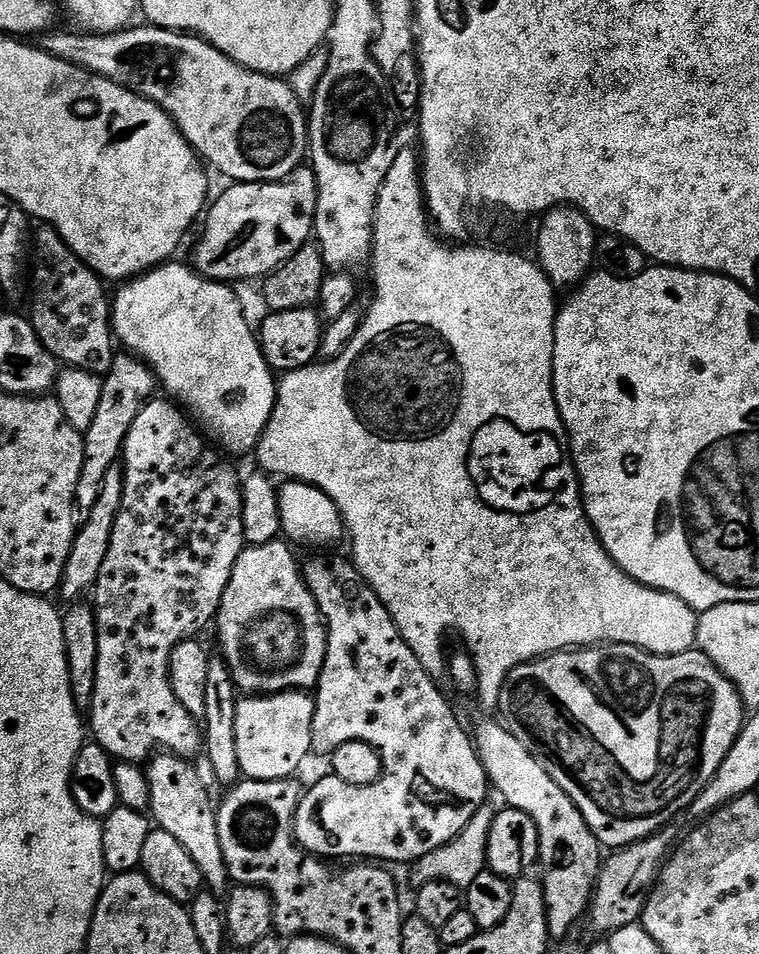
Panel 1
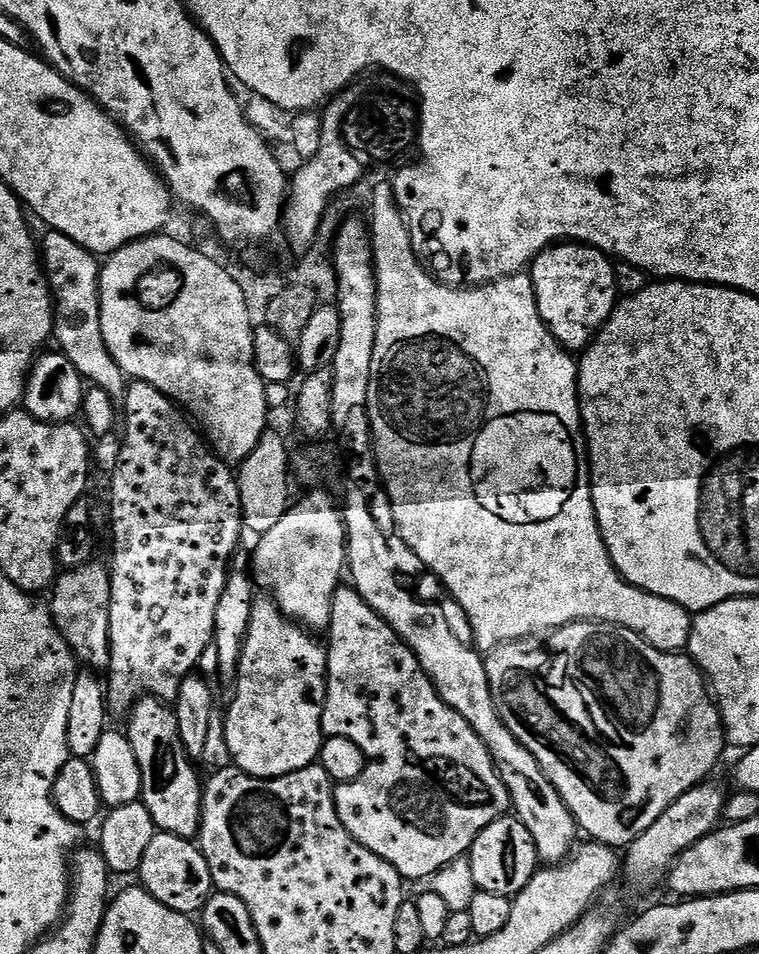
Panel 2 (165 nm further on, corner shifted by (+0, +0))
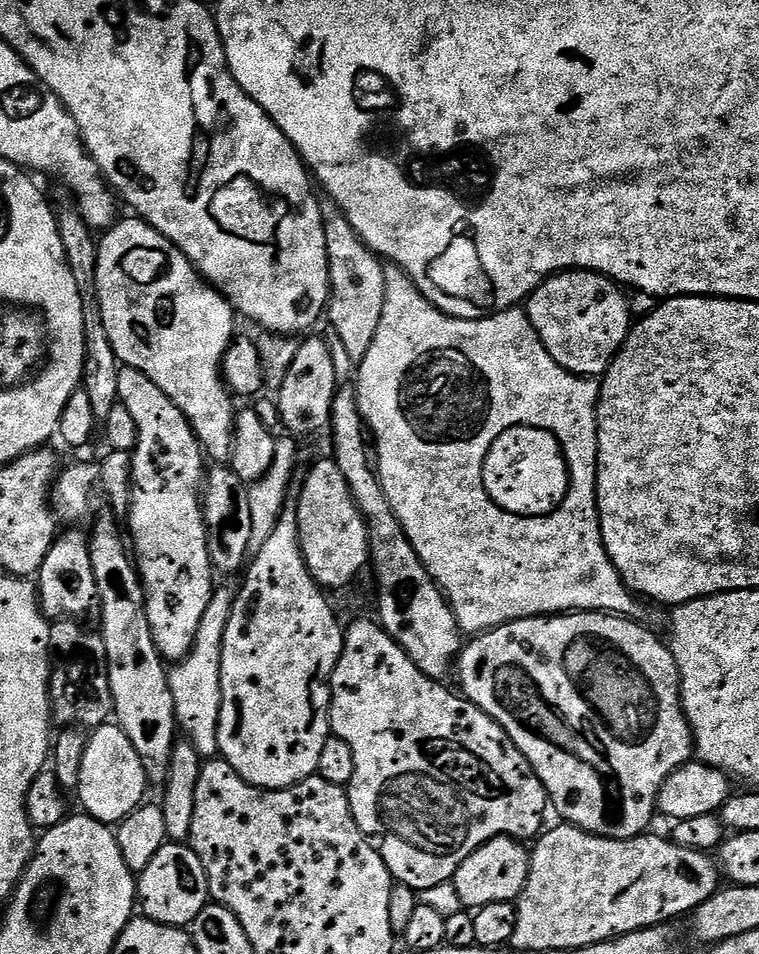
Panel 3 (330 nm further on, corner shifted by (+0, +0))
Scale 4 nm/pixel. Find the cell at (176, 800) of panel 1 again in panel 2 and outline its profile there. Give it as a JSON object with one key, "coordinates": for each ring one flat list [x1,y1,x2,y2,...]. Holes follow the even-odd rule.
{"coordinates":[[145,698,135,704,126,723,128,741,130,746,134,746,138,770,142,770,140,800,146,810,150,810,150,818,154,818,157,829,183,840,199,837,202,776,196,773,192,765,195,763,182,746,175,711,163,700]]}

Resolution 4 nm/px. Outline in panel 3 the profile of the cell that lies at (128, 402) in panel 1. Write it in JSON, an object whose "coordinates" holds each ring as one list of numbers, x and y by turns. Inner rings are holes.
{"coordinates":[[72,526,69,532,61,531,46,554,38,573,38,599,40,610,49,621,74,620,88,622,97,615,100,606,98,586,94,582,94,566,90,562,88,536]]}

